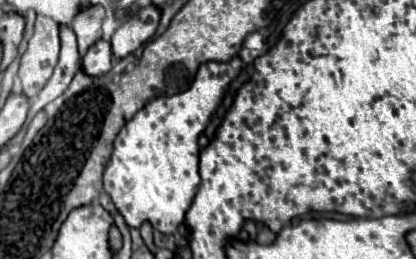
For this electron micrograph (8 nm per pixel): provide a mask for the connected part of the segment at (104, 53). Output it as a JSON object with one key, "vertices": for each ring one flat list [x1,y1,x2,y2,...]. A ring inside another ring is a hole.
{"vertices":[[97,40,87,54,81,58,83,74,87,76,101,76,111,70,111,46,105,40]]}

